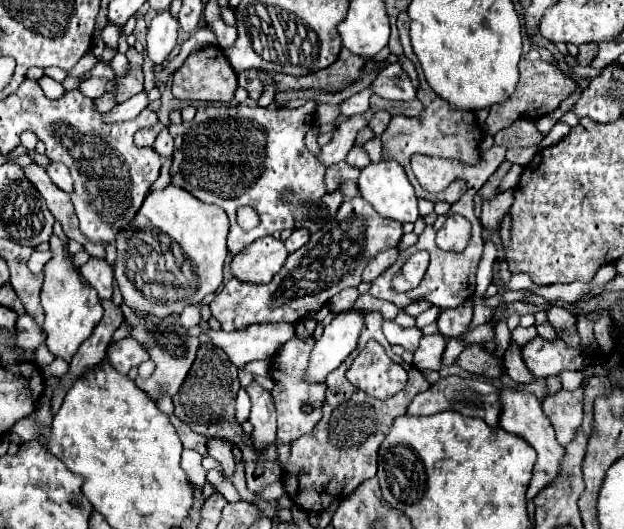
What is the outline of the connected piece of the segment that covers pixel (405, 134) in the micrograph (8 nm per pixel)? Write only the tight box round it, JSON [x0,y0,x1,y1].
[381,72,483,204]

